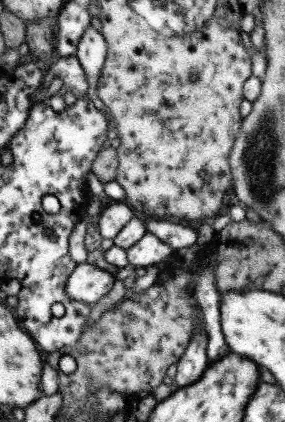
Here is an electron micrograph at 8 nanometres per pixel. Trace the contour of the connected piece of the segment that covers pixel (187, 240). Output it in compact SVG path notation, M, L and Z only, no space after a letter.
M149 218L144 221L147 232L151 232L162 242L173 248L174 252L180 248L188 248L196 243L198 238L197 229L189 226L163 221L159 218Z

